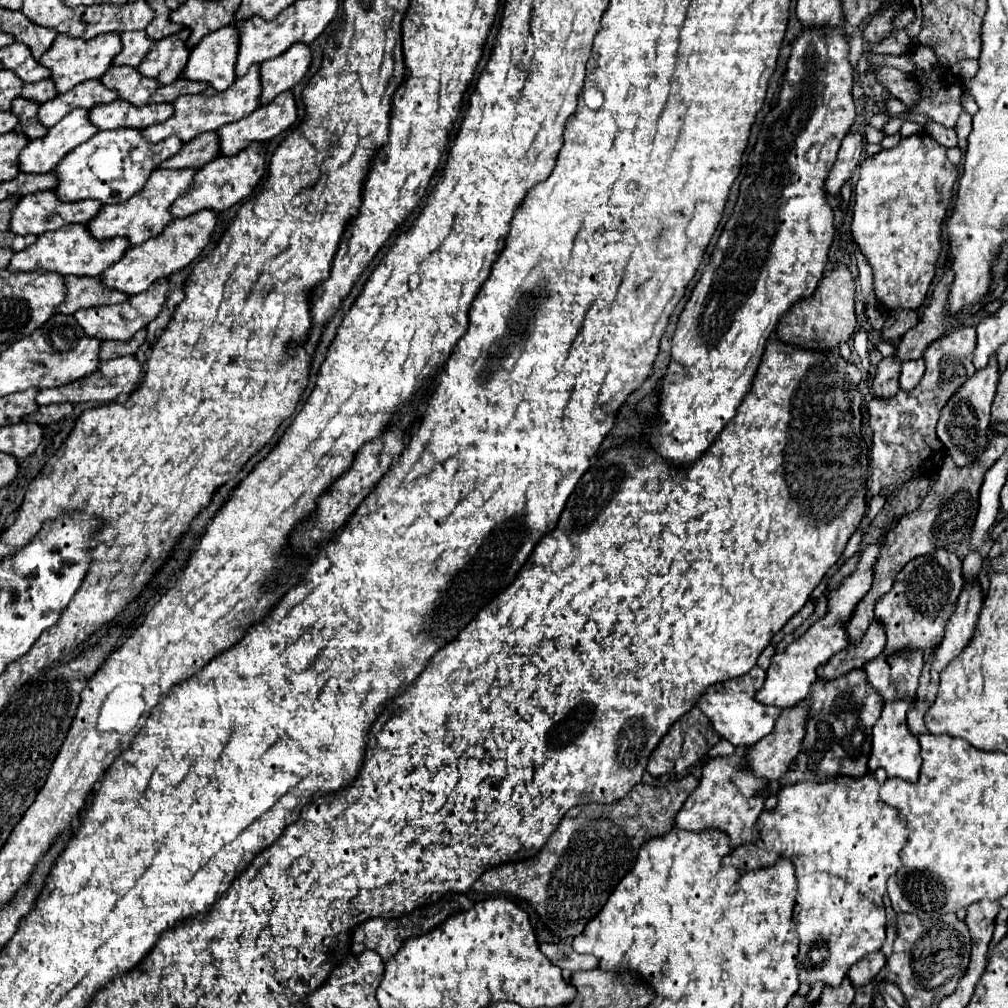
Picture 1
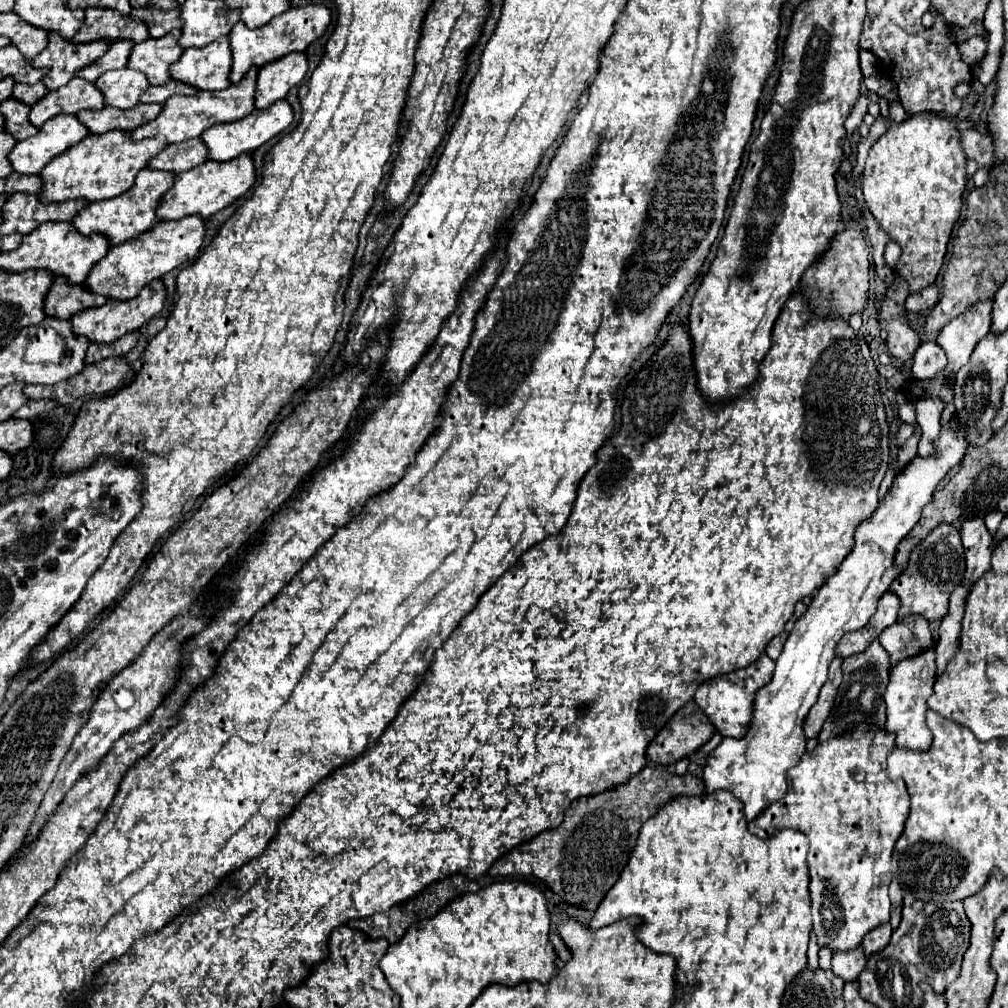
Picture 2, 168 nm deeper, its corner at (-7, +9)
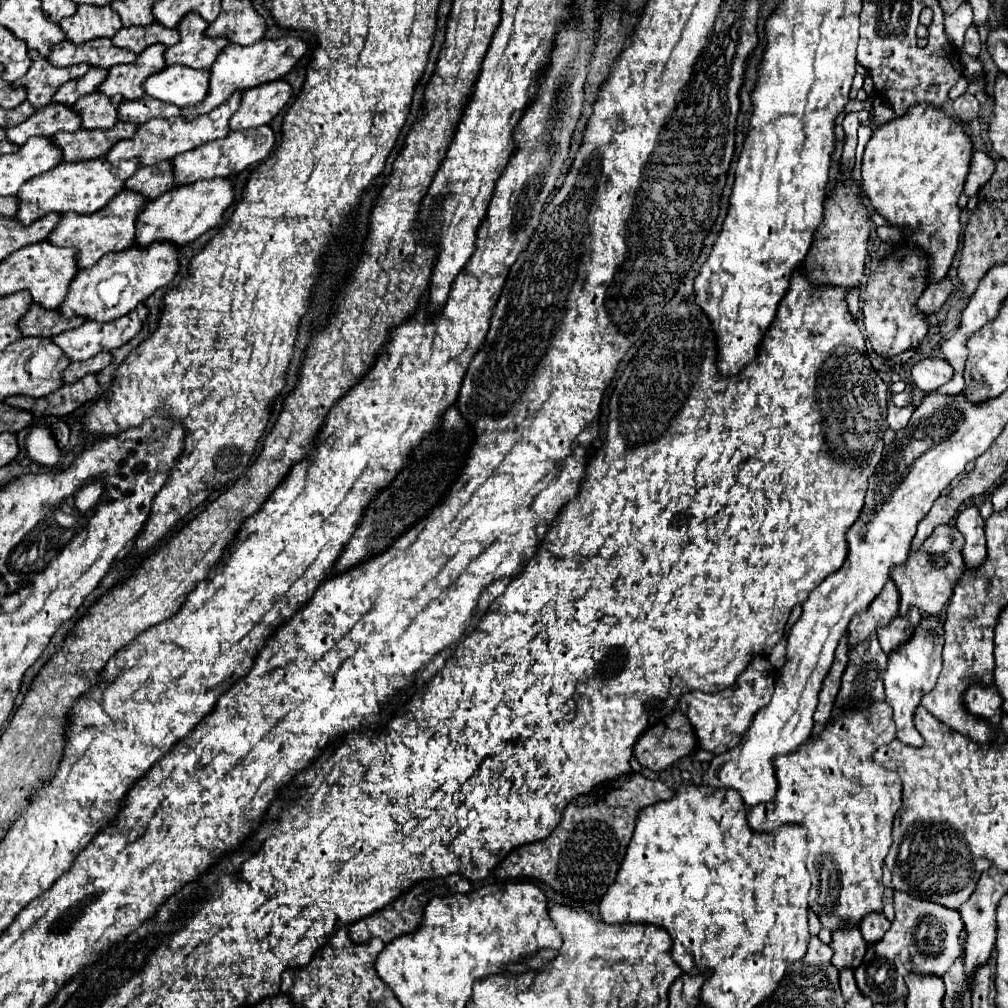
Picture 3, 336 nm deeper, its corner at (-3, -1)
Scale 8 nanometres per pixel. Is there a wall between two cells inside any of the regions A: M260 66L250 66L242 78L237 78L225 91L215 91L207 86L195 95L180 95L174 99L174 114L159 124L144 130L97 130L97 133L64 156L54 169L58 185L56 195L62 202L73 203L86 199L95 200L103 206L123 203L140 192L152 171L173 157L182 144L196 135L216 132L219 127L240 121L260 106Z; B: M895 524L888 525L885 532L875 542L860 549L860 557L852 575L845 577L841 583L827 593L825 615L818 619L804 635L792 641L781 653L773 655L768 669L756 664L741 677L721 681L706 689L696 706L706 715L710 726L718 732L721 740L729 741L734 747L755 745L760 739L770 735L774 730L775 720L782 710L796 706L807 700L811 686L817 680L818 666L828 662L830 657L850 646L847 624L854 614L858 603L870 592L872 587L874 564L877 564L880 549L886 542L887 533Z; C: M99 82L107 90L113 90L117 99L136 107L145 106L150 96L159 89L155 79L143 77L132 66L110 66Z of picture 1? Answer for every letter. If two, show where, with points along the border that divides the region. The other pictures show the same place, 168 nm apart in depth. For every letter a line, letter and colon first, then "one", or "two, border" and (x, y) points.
A: two, border (141, 130), (140, 133), (149, 142), (159, 142), (174, 135), (183, 143)
B: two, border (767, 670), (764, 682), (754, 697), (764, 704), (781, 710)
C: one

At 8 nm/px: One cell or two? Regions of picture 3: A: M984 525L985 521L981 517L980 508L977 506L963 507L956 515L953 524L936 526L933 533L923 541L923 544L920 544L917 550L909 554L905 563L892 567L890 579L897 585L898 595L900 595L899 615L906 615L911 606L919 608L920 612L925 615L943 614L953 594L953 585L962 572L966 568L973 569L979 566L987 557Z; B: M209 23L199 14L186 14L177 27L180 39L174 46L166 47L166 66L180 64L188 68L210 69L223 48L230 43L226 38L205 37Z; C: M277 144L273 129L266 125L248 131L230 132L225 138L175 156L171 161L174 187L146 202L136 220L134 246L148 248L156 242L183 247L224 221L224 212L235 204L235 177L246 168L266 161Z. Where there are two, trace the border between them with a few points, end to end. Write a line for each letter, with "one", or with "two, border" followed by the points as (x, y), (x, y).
A: two, border (954, 522), (964, 539), (961, 548), (961, 558), (966, 567)
B: one
C: two, border (232, 180), (229, 178), (211, 178), (174, 187)

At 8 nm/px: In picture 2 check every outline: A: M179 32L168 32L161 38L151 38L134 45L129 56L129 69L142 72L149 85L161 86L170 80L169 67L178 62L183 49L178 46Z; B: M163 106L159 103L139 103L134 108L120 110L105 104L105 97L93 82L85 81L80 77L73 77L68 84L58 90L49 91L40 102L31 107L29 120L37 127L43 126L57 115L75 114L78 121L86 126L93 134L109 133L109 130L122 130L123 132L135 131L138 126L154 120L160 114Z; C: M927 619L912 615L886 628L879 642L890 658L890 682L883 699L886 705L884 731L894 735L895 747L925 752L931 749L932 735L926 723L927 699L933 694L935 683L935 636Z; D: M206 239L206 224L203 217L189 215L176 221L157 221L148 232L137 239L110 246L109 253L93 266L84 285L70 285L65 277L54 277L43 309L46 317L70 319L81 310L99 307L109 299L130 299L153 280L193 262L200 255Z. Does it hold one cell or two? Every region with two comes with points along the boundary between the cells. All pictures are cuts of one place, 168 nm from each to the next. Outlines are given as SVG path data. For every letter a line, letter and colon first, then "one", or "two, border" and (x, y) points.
A: one
B: two, border (105, 106), (98, 109), (85, 108), (76, 115)
C: two, border (932, 648), (922, 651), (913, 657), (902, 659), (890, 667)
D: two, border (84, 286), (94, 293), (102, 294), (109, 298)

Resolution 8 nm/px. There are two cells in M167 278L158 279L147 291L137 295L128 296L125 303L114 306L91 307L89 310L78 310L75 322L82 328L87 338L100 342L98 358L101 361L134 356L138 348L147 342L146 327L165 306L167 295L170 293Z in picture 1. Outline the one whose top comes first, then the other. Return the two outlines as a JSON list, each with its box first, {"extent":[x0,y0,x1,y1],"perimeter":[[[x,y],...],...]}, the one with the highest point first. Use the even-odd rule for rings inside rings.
[{"extent":[75,278,170,342],"perimeter":[[[167,278],[158,279],[147,291],[137,295],[128,296],[125,303],[114,306],[91,307],[89,310],[78,310],[75,322],[82,328],[87,338],[99,342],[129,342],[137,331],[149,325],[165,306],[167,295],[170,293]]]},{"extent":[98,328,147,361],"perimeter":[[[144,328],[137,331],[137,334],[135,334],[129,342],[100,342],[98,358],[100,358],[101,361],[106,361],[127,355],[134,356],[138,348],[147,343],[146,334],[146,328]]]}]

